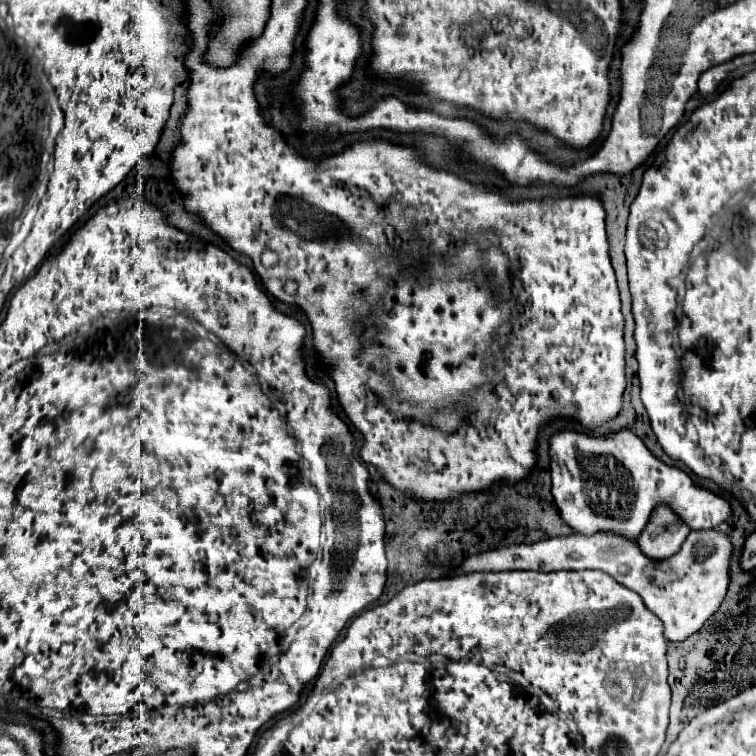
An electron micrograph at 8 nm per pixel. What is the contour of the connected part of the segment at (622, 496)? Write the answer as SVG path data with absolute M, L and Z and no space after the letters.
M629 428L607 436L557 432L549 438L549 456L553 498L561 510L561 518L579 534L617 530L629 538L637 538L651 510L661 500L667 502L691 530L717 528L733 514L729 500L697 486L685 470L663 464Z

